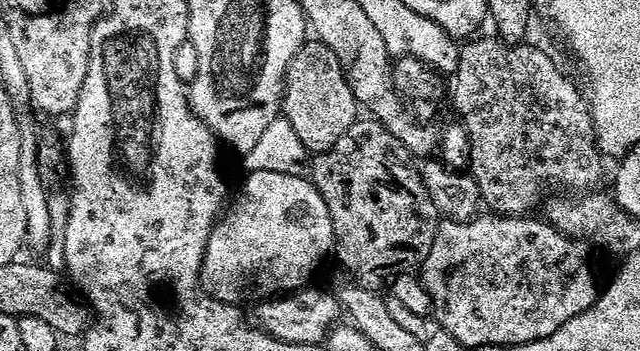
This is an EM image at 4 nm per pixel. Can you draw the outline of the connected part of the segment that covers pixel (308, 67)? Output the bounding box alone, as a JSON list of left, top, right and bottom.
[281,39,361,154]

